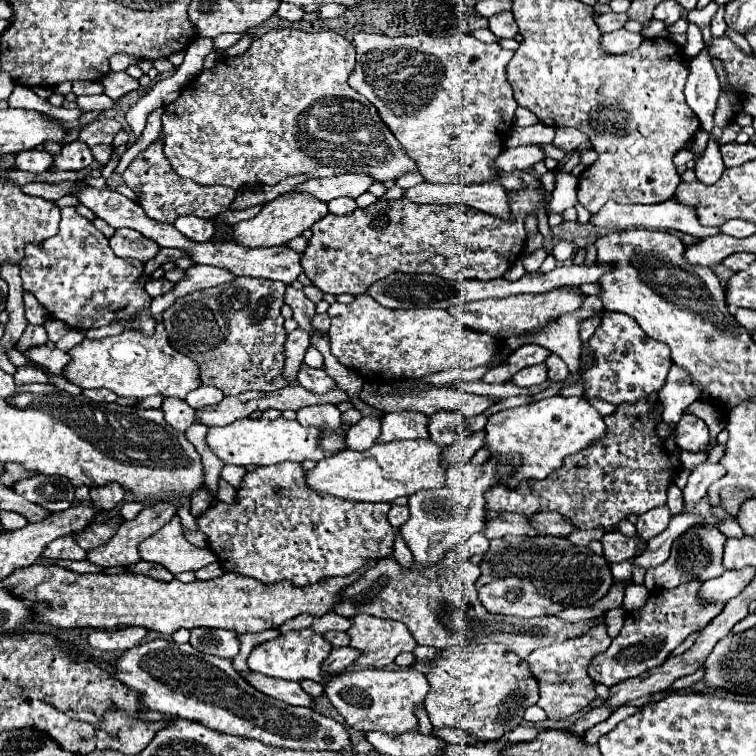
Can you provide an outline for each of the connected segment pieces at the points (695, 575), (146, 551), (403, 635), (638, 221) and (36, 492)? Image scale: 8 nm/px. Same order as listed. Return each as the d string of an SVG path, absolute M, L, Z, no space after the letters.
M692 527L688 529L684 535L680 535L680 539L676 539L676 543L672 545L672 555L668 561L664 561L658 567L650 567L646 571L646 579L644 585L650 591L658 591L658 589L672 589L678 587L680 583L688 583L692 579L700 579L700 581L708 581L712 577L720 577L724 573L724 565L722 565L722 555L724 555L724 541L726 537L716 529L716 527Z
M174 515L166 527L140 543L140 557L166 567L172 575L182 571L198 571L218 561L212 549L194 547L184 539L178 515Z
M356 615L348 635L352 637L350 647L362 651L356 661L358 667L386 667L394 663L396 655L412 651L418 645L404 623L372 615Z
M668 199L664 203L658 205L620 205L614 201L608 201L598 213L594 213L590 217L590 223L596 227L606 227L606 229L618 229L618 231L626 231L626 229L672 229L672 231L680 231L680 233L688 233L694 235L698 239L720 234L719 227L706 227L698 223L696 211L692 211L692 207L680 205L676 199Z
M36 475L30 479L22 479L14 489L24 499L46 507L46 511L50 513L72 507L76 491L76 487L68 483L68 479L56 479L56 475Z

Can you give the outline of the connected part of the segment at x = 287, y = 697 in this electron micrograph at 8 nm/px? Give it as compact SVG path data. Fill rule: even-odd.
M248 671L248 675L242 675L242 677L248 679L248 683L252 683L252 687L256 687L260 693L274 697L278 701L284 701L288 705L310 707L310 703L312 703L312 697L308 697L308 693L304 693L296 681L274 679L274 677L254 673L254 671Z

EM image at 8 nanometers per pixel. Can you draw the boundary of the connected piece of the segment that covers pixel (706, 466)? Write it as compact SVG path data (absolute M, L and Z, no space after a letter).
M708 461L700 463L692 471L692 475L688 479L688 485L684 489L684 509L682 511L684 513L692 511L696 501L700 501L706 495L708 487L720 477L724 477L724 467L720 467L720 463L708 463Z

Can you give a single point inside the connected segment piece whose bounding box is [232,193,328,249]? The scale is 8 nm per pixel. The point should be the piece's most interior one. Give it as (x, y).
(286, 217)

